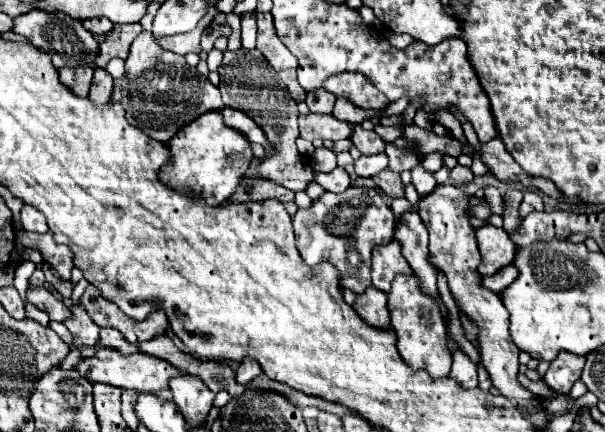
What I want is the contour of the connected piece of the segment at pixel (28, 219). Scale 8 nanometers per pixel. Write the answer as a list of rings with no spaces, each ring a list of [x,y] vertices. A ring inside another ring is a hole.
[[[24,204],[20,216],[22,216],[22,226],[24,226],[24,230],[28,230],[28,232],[46,232],[46,230],[48,230],[46,218],[44,218],[34,206]]]

